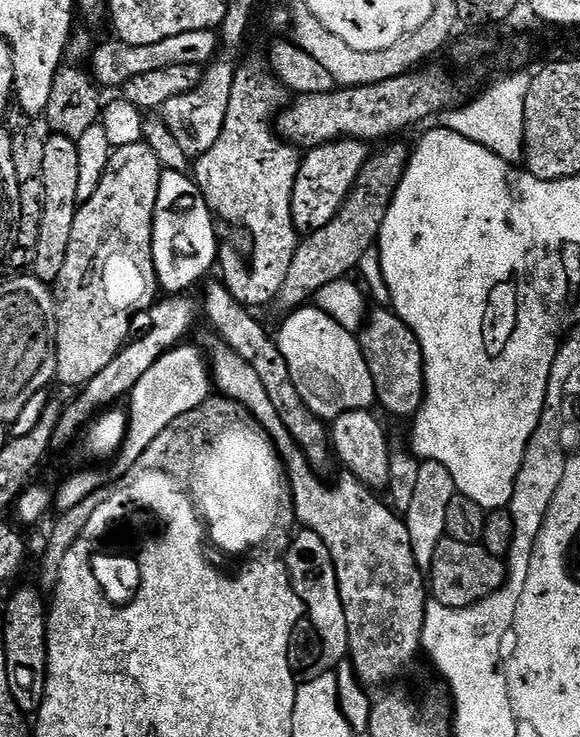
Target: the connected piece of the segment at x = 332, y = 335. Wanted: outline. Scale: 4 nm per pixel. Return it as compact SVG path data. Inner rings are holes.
M301 306L279 325L279 332L286 332L286 350L296 358L296 366L304 368L304 376L310 384L308 388L318 388L318 398L322 408L330 400L334 408L334 418L344 412L367 409L375 399L372 381L368 379L368 367L360 353L360 341L353 333L342 330L340 326L320 308ZM302 352L302 354L300 354ZM369 403L369 404L368 404Z

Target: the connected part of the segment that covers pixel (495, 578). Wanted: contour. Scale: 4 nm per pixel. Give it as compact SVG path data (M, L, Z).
M447 538L441 540L434 550L432 566L426 572L430 596L452 608L466 608L482 602L488 595L498 591L505 579L505 561L501 557L490 555L479 543L467 544Z

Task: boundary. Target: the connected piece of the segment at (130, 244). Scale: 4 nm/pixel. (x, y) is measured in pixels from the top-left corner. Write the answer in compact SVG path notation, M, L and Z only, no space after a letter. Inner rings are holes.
M139 142L134 145L124 145L115 149L108 159L104 173L100 180L95 181L92 193L88 196L88 201L81 203L76 210L76 216L70 224L69 244L66 246L64 254L65 261L62 264L61 273L58 274L54 283L56 289L56 340L54 336L54 352L56 348L56 376L64 384L69 384L73 390L79 389L81 386L88 384L94 378L98 378L98 374L102 374L102 370L106 370L106 366L110 366L112 359L120 353L126 341L129 339L128 331L131 330L134 321L145 310L152 307L154 297L152 297L152 288L156 284L155 270L148 264L144 265L144 260L151 261L154 256L152 248L152 225L146 221L146 210L148 204L153 198L158 198L160 193L160 174L162 165L158 157L155 156L154 150L148 142Z

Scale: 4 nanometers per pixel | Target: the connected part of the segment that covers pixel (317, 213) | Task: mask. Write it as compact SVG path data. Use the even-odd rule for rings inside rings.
M341 138L311 149L301 159L292 191L292 225L297 233L317 232L335 218L344 200L352 193L356 179L369 158L368 148L369 145L363 140Z

